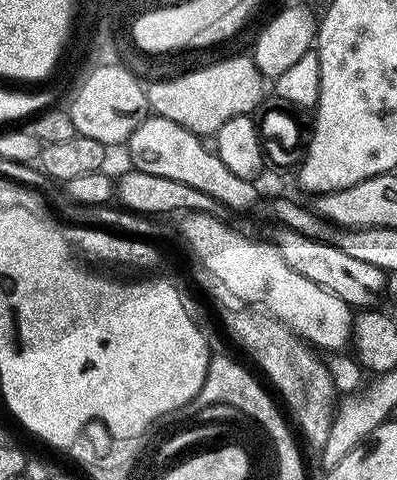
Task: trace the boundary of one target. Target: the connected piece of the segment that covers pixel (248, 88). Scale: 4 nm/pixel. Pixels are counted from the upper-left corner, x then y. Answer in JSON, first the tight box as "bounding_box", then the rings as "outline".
{"bounding_box":[146,57,265,135],"outline":[[[254,57],[227,58],[224,62],[215,62],[212,66],[203,66],[200,70],[191,70],[188,74],[179,74],[176,78],[167,78],[164,82],[155,82],[146,87],[148,104],[158,117],[168,118],[181,124],[194,134],[214,135],[226,121],[234,117],[250,115],[258,111],[265,97],[263,91],[265,79],[255,66]]]}

